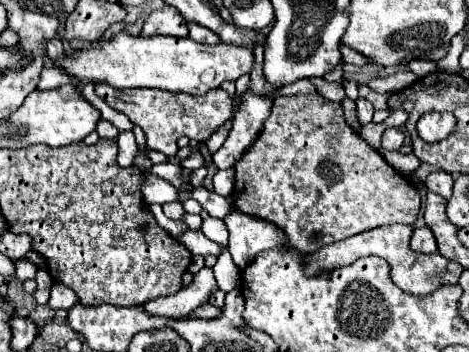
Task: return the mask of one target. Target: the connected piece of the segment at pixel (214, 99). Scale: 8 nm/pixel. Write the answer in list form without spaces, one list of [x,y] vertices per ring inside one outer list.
[[[96,85],[96,95],[102,97],[110,107],[124,113],[134,125],[140,125],[146,133],[146,143],[150,149],[164,153],[166,157],[178,155],[176,141],[180,137],[206,141],[224,121],[232,117],[232,99],[226,91],[214,89],[206,95],[186,95],[186,93],[170,93],[162,89],[138,89],[134,91],[134,103],[130,103],[130,91],[120,91],[110,85]]]

